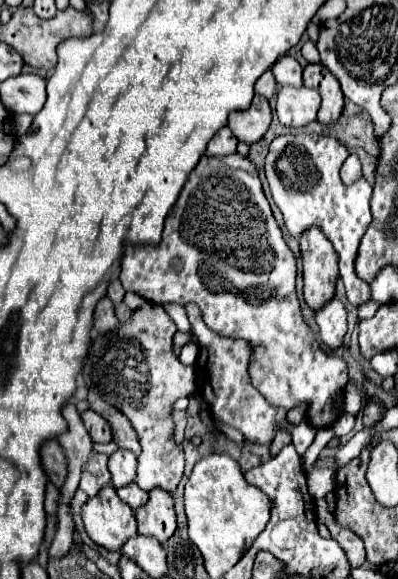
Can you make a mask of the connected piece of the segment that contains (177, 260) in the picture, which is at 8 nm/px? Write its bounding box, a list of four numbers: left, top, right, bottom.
[120,154,348,426]

